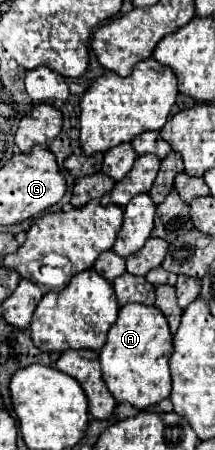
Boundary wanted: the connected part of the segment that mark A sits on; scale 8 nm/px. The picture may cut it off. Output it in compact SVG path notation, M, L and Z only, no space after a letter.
M124 306L108 332L106 346L100 350L102 380L118 404L128 402L136 410L146 410L170 396L170 354L172 334L168 322L164 322L164 314L154 306Z

